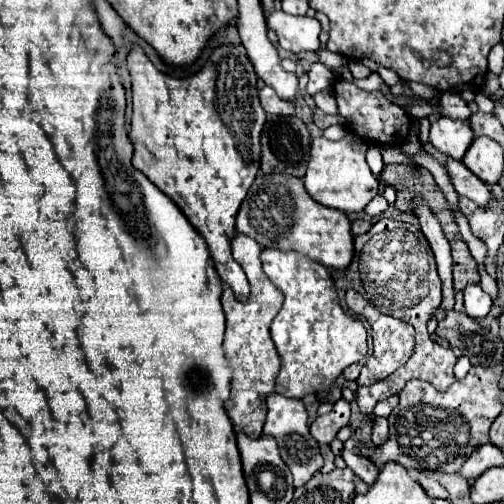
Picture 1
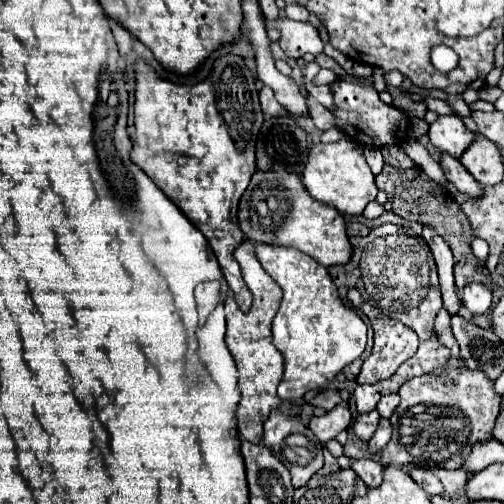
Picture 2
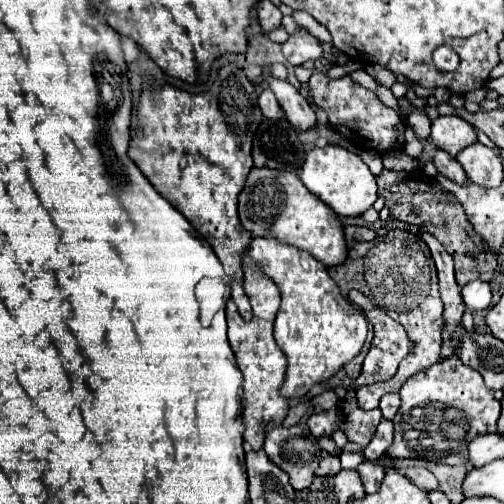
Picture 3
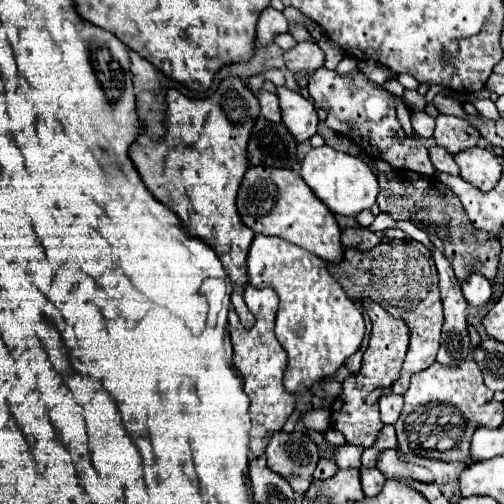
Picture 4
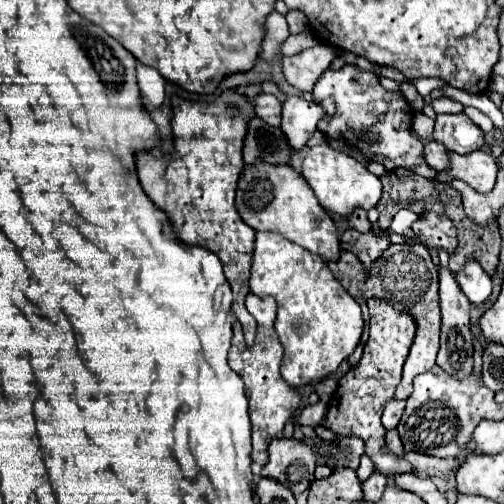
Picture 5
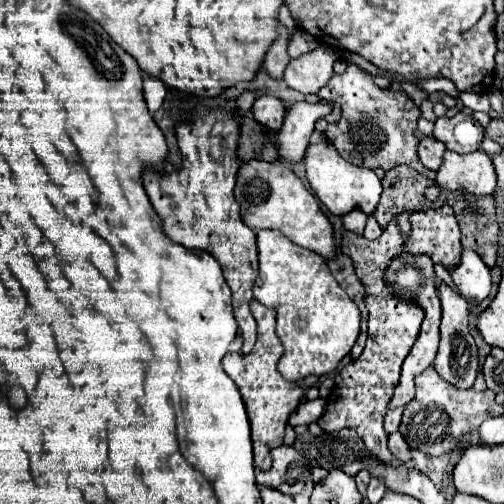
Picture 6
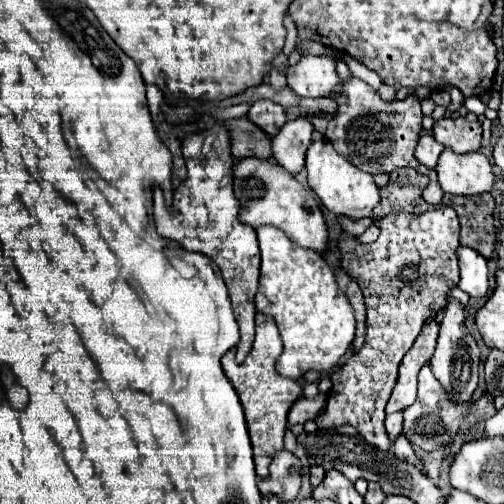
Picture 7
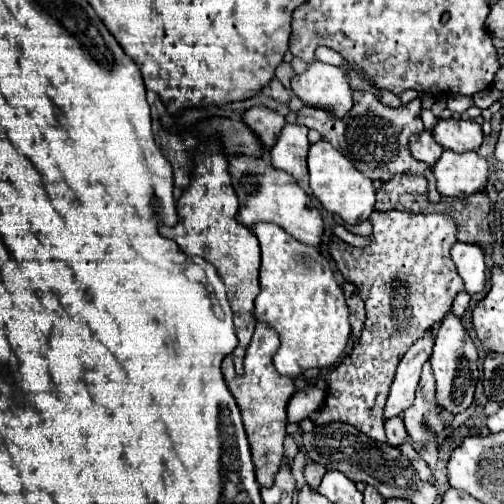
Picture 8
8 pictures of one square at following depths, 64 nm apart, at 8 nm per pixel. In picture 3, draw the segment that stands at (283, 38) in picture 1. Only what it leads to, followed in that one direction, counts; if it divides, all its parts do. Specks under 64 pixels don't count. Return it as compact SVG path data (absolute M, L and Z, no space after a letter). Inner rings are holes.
M306 30L292 34L288 42L282 44L282 54L292 66L302 66L304 62L316 62L322 58L320 42Z

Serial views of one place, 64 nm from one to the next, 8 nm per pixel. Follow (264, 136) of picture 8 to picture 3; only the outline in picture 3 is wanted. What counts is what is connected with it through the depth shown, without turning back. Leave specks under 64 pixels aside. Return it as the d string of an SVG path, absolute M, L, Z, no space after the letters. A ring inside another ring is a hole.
M268 88L262 90L260 96L258 96L258 102L260 102L262 114L264 114L266 118L272 118L272 120L284 118L284 112L282 112L282 108L280 108L280 104L278 104L278 100L276 100L276 96L274 96L272 90L268 90Z

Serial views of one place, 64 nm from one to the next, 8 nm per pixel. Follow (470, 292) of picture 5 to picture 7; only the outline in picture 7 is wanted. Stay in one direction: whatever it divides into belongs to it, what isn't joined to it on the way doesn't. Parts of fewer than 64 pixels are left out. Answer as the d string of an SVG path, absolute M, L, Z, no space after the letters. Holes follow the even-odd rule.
M460 246L456 250L458 264L460 264L460 290L470 296L484 296L488 292L488 268L486 258L480 256L474 248Z

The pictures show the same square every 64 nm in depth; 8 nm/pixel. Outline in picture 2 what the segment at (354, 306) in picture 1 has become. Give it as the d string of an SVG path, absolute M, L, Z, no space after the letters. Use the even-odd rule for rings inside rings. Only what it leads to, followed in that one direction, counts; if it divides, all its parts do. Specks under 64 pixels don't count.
M364 302L360 306L360 310L364 312L364 316L374 326L374 348L372 348L372 354L364 360L362 370L360 370L358 378L356 378L356 382L358 384L374 384L374 382L380 382L380 380L390 378L398 370L398 366L402 362L406 362L408 358L414 356L414 352L418 348L418 336L410 328L406 328L404 324L400 324L398 320L392 320L392 318L384 316L378 308L370 306L368 302Z

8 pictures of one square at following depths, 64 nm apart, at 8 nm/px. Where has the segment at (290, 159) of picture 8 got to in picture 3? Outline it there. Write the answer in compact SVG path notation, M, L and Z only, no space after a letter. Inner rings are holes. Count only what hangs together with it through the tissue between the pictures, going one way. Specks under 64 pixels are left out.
M264 68L264 80L270 82L270 90L276 94L278 104L284 110L286 120L300 132L312 130L316 126L316 114L310 106L310 102L286 80L276 80L268 74L268 68Z

